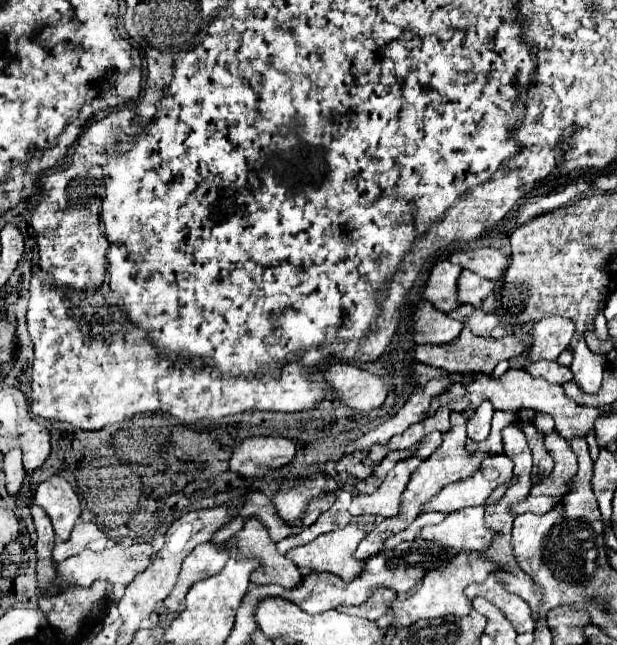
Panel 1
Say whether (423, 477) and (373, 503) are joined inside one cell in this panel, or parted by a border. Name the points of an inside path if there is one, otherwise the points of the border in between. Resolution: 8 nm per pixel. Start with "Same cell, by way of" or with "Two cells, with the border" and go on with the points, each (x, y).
Two cells, with the border (385, 518), (396, 517), (399, 514), (403, 493), (417, 467), (421, 466), (422, 460)

